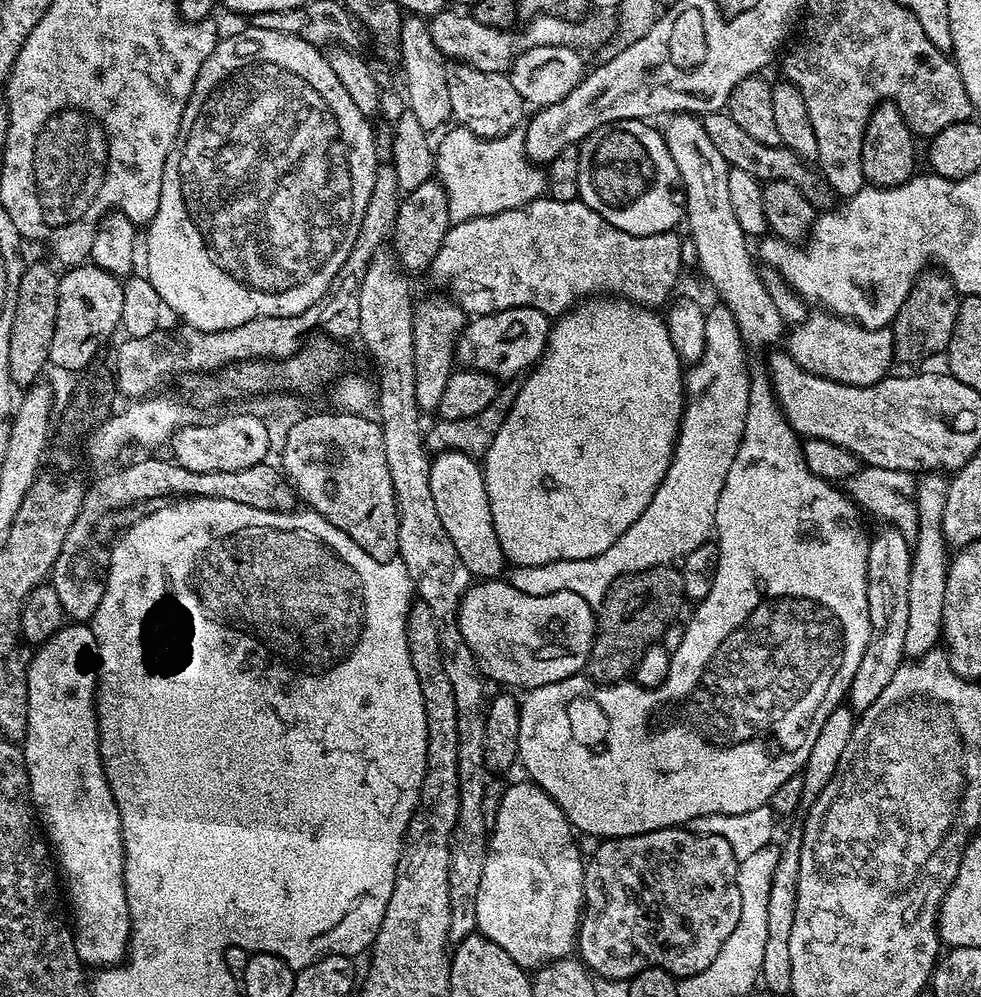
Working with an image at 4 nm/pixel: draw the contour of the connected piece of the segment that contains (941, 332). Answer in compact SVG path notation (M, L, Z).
M922 274L910 290L906 302L898 310L898 314L891 322L892 329L892 355L897 361L904 364L916 364L935 352L943 353L947 349L956 314L960 309L961 297L951 280L943 274L928 276Z

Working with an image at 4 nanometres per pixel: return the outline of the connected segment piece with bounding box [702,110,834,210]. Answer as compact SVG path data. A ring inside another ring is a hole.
M727 111L705 113L703 115L704 129L711 142L717 147L718 152L726 158L729 167L735 167L750 173L753 177L761 182L771 180L787 180L804 194L805 198L818 210L829 209L833 204L834 196L829 186L824 183L823 179L801 160L799 156L794 155L789 148L779 144L766 144L755 141L750 134L738 123L734 122L727 114Z

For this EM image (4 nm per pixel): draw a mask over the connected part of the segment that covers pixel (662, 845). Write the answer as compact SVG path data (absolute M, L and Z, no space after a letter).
M684 826L659 828L653 832L643 832L637 836L601 839L594 851L587 857L584 865L584 907L578 929L579 959L583 960L597 977L614 980L629 981L633 976L638 975L641 968L645 966L661 968L677 978L693 976L706 970L706 966L710 966L710 962L714 962L718 950L722 950L722 942L726 942L726 938L730 938L730 934L734 934L734 926L738 926L738 914L742 912L742 898L738 894L737 867L736 855L734 850L730 850L730 842L726 842L726 838L689 832Z

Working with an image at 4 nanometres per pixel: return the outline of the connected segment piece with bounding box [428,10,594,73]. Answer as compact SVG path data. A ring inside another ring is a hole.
M445 10L428 20L428 29L430 30L430 38L434 38L434 46L438 46L438 50L445 58L451 58L456 62L467 62L487 72L502 73L509 71L512 61L519 52L545 45L573 47L579 45L578 42L582 40L590 41L594 36L592 28L586 23L586 20L575 22L569 17L541 13L531 17L525 24L527 26L524 32L516 32L486 26L475 20L467 11L451 12L451 10Z

